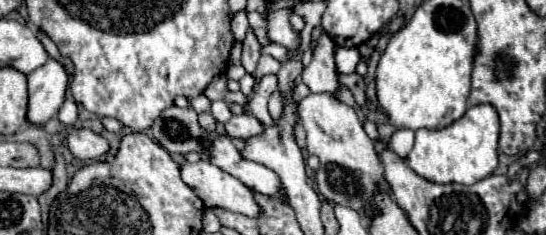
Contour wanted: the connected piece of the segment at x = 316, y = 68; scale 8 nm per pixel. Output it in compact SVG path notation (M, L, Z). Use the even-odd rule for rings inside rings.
M320 34L312 50L312 62L302 74L302 82L310 92L338 92L340 84L334 72L334 50L336 46L328 34Z

